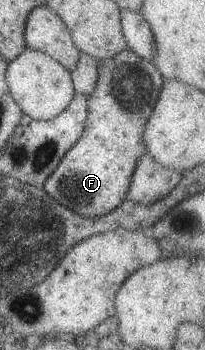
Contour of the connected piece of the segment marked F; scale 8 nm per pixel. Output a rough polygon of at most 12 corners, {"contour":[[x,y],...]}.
{"contour":[[97,61],[82,134],[42,183],[90,218],[127,198],[162,78]]}

